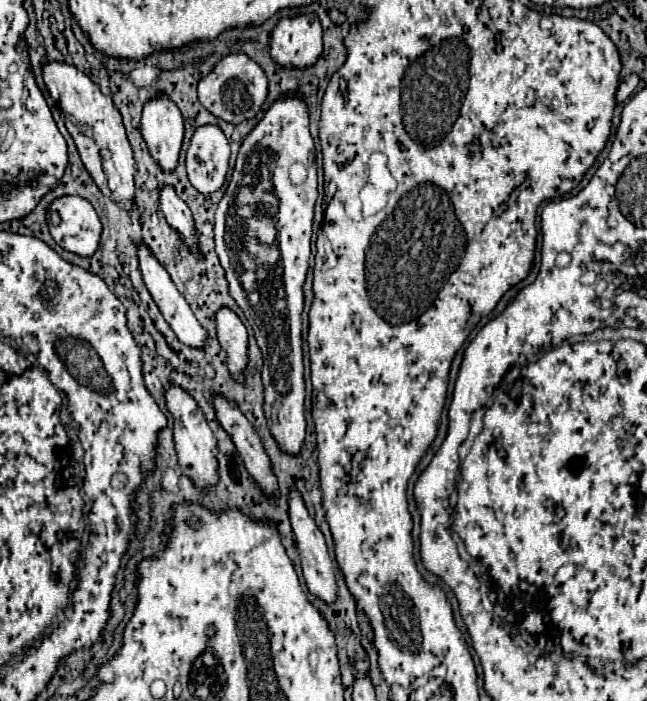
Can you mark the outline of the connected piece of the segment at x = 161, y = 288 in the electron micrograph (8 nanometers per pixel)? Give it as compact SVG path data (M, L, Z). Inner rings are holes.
M144 244L138 246L138 258L140 258L140 270L142 270L142 276L144 276L144 284L146 284L148 292L152 294L156 306L160 308L164 320L166 320L166 322L170 324L170 328L174 330L176 338L178 338L182 344L190 346L190 348L204 348L204 346L206 346L206 330L198 324L198 320L196 320L196 316L192 314L188 302L186 302L186 300L182 298L182 294L176 290L176 286L174 286L174 282L170 280L166 268L152 256L150 248L144 246Z

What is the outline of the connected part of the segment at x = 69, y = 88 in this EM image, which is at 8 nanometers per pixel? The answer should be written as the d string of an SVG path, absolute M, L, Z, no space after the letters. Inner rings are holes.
M64 62L44 64L44 82L48 86L48 92L56 100L58 108L62 110L66 128L68 128L70 136L74 138L76 148L82 156L82 162L84 162L88 174L92 176L92 180L96 182L96 186L100 188L100 192L104 196L108 196L110 200L114 200L116 204L120 204L120 202L130 204L130 208L136 210L134 154L132 154L132 146L124 132L122 116L116 110L112 98L104 96L100 92L98 84L94 84L84 72L76 70L70 64L64 64Z

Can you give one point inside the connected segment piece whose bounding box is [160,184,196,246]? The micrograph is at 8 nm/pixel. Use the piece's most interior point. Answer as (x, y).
(178, 215)

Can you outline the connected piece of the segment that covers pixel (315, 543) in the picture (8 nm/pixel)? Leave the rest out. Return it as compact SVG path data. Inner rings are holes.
M290 492L290 520L292 520L292 530L294 530L294 536L296 536L298 554L300 554L300 560L302 560L306 586L308 586L310 594L318 596L326 604L332 604L336 600L336 580L334 580L332 560L330 560L328 550L326 550L324 536L322 536L320 528L314 524L314 520L310 518L310 514L308 514L308 510L306 510L298 492Z

